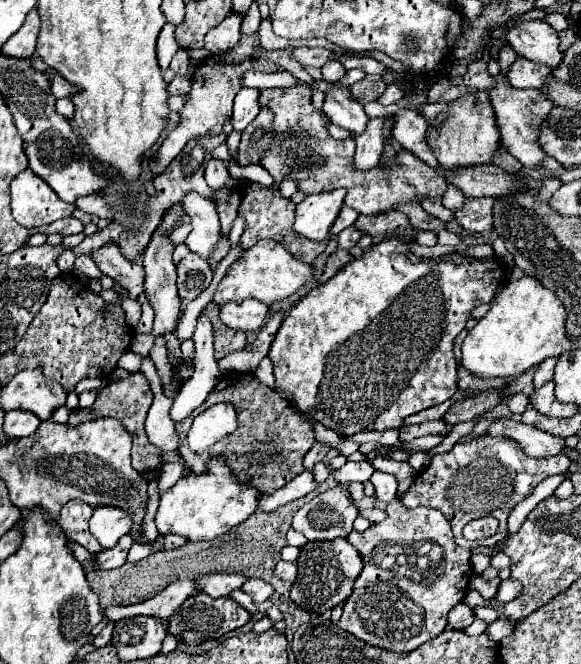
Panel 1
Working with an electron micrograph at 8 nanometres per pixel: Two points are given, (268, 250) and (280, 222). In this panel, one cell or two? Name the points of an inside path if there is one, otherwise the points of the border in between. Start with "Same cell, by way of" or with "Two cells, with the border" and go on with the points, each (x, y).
Two cells, with the border (244, 250), (253, 247), (259, 239), (270, 239), (284, 245), (293, 257), (300, 259), (303, 263), (307, 263), (307, 265), (312, 265)

